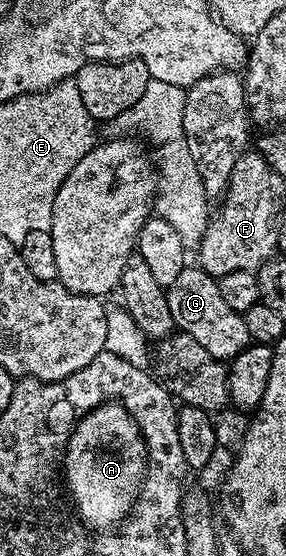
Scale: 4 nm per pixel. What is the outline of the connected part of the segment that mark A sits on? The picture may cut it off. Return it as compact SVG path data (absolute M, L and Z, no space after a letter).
M112 401L102 403L80 419L62 461L65 491L87 527L118 528L130 516L147 474L147 441L125 408Z

